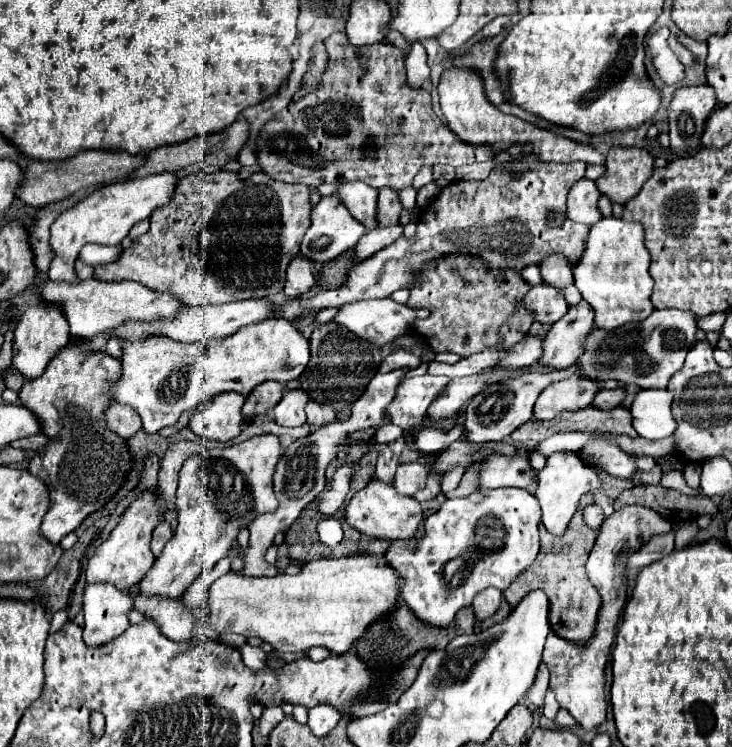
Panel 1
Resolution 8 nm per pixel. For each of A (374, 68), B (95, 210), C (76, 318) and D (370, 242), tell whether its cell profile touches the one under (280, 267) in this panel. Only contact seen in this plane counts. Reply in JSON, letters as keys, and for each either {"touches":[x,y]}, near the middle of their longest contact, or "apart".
{"A":{"touches":[283,181]},"B":{"touches":[168,202]},"C":{"touches":[145,286]},"D":"apart"}

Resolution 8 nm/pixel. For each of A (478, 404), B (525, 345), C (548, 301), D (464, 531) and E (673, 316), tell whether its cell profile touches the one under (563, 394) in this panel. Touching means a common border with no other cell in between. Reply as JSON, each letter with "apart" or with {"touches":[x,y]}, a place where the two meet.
{"A":{"touches":[546,386]},"B":"apart","C":"apart","D":"apart","E":{"touches":[591,378]}}

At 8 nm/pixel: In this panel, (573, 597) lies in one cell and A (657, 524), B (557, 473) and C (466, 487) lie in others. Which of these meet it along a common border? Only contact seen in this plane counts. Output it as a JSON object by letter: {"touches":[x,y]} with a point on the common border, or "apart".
{"A":{"touches":[599,605]},"B":{"touches":[569,521]},"C":"apart"}

